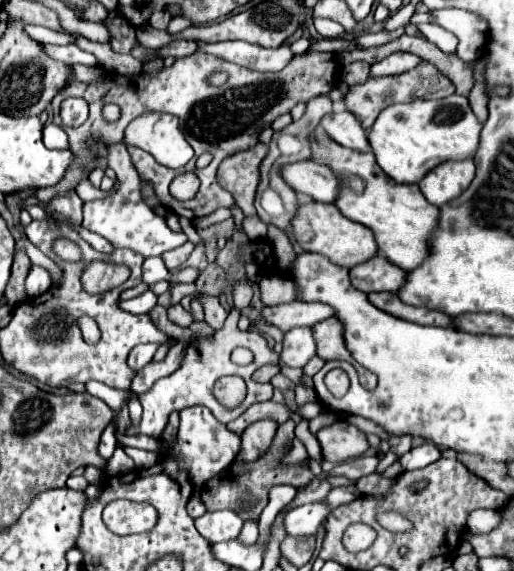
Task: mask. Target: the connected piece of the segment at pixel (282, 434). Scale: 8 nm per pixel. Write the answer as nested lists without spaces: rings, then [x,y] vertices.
[[[291,419],[287,423],[283,423],[283,425],[279,425],[269,451],[265,451],[265,455],[261,455],[257,461],[249,461],[249,463],[233,461],[225,471],[221,471],[221,475],[215,475],[213,479],[209,479],[209,483],[205,483],[205,491],[201,493],[203,503],[207,505],[207,511],[231,509],[243,521],[249,521],[249,519],[257,521],[261,511],[267,505],[269,487],[273,487],[275,483],[289,483],[293,487],[307,485],[313,479],[313,473],[307,467],[301,467],[301,465],[279,465],[279,459],[285,455],[285,441],[293,439],[293,427],[295,427],[295,423]]]

